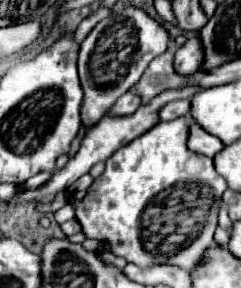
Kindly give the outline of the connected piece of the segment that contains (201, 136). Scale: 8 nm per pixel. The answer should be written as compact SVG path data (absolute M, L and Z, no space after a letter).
M189 121L187 147L189 147L193 153L201 153L201 155L213 157L217 151L223 149L223 143L221 143L217 137L209 135L205 129L201 129L195 121Z

